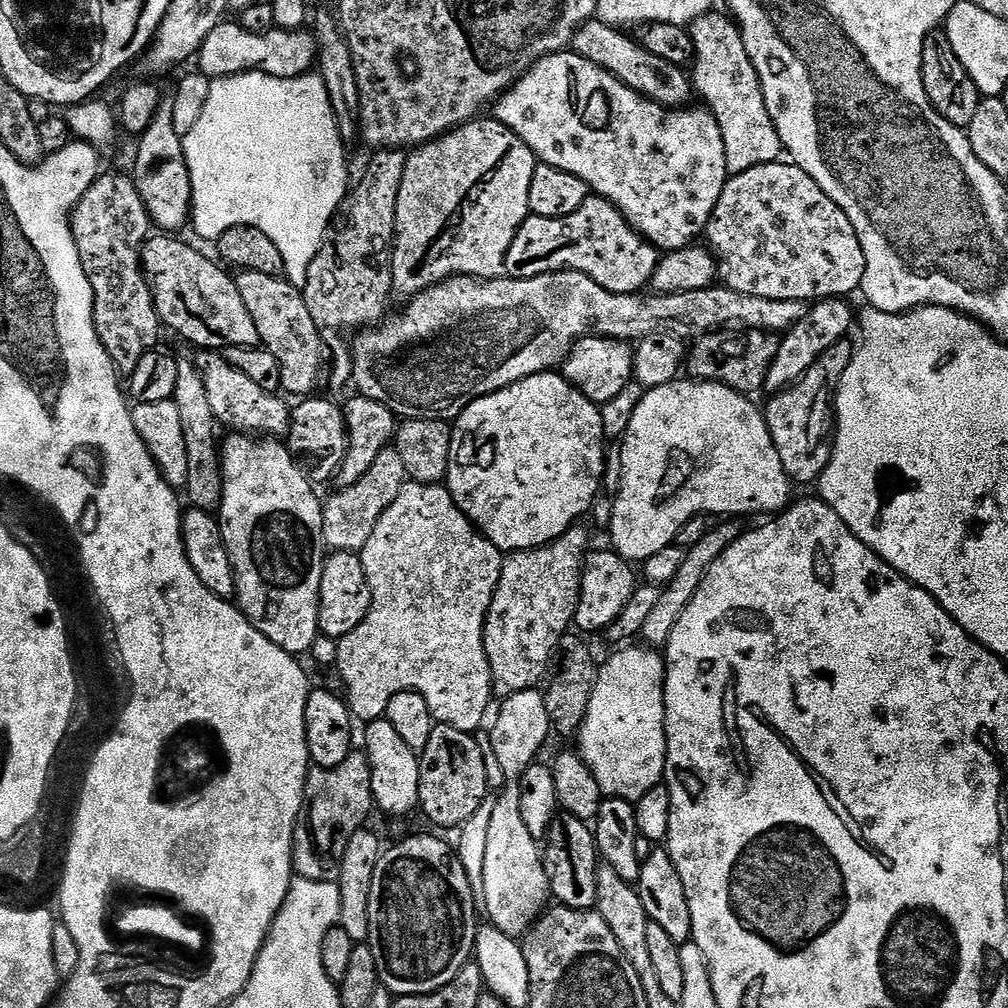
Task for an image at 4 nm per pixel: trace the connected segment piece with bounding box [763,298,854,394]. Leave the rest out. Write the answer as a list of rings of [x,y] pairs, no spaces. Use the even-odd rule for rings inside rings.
[[[844,298],[815,301],[809,307],[808,315],[803,316],[789,332],[783,333],[776,350],[776,356],[772,359],[772,365],[768,367],[766,382],[763,386],[765,393],[782,392],[785,388],[795,384],[796,381],[801,380],[806,374],[806,370],[810,370],[810,366],[814,366],[814,362],[819,356],[826,354],[826,350],[830,350],[830,346],[845,339],[851,328],[853,331],[854,312],[852,316],[852,308],[848,303],[849,301]]]

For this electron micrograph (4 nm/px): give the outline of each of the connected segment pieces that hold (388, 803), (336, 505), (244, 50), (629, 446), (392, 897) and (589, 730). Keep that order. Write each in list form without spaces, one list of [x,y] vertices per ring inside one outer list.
[[[383,718],[373,720],[364,732],[363,751],[368,757],[372,798],[377,809],[388,816],[404,816],[407,812],[417,811],[420,803],[420,757]]]
[[[393,447],[384,448],[374,460],[366,474],[353,486],[335,491],[334,496],[325,501],[323,512],[323,538],[331,551],[359,552],[373,533],[378,518],[394,502],[407,483],[404,463]]]
[[[221,22],[206,34],[198,53],[198,71],[209,81],[237,76],[243,72],[261,72],[274,78],[294,78],[305,75],[316,59],[316,37],[308,30],[282,30],[271,28],[262,34],[250,34],[239,22]]]
[[[691,378],[674,379],[666,386],[647,389],[643,395],[628,420],[628,429],[624,432],[624,445],[620,448],[620,489],[617,490],[616,501],[612,504],[612,525],[608,528],[609,534],[612,535],[611,551],[617,552],[623,560],[629,562],[637,562],[636,560],[645,562],[666,547],[675,545],[676,536],[696,516],[711,514],[716,518],[740,518],[736,516],[752,516],[755,512],[779,514],[788,507],[790,503],[788,495],[794,488],[782,466],[782,458],[778,458],[778,450],[774,450],[774,442],[770,438],[764,413],[759,407],[756,409],[756,404],[752,401],[755,399],[749,398],[743,392],[735,392],[725,384]]]
[[[408,836],[405,840],[398,841],[393,848],[385,847],[381,851],[378,862],[374,866],[374,880],[370,882],[370,930],[366,943],[374,954],[374,962],[380,975],[381,985],[387,988],[393,997],[421,996],[422,994],[437,992],[439,988],[445,988],[464,969],[464,965],[473,959],[478,927],[478,919],[476,920],[476,902],[478,906],[478,900],[477,897],[476,900],[472,897],[472,888],[474,888],[474,881],[466,874],[453,845],[451,848],[446,841],[439,840],[436,836]]]
[[[624,646],[609,658],[605,664],[599,665],[596,673],[596,685],[590,694],[590,704],[586,710],[586,718],[582,722],[578,733],[578,741],[580,740],[580,748],[578,754],[584,759],[584,765],[592,771],[594,778],[598,782],[601,793],[605,797],[615,798],[617,800],[638,801],[642,798],[642,794],[646,794],[650,789],[657,787],[664,779],[664,758],[666,756],[666,740],[664,738],[664,658],[659,651],[653,650],[648,646],[639,646],[640,648],[632,648],[636,646]]]

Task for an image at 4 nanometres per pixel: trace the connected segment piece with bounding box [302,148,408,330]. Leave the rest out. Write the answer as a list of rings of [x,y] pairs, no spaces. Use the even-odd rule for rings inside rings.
[[[381,148],[371,153],[372,161],[360,176],[360,181],[351,185],[350,191],[340,203],[340,210],[332,220],[332,227],[324,235],[322,246],[310,262],[310,274],[306,274],[306,286],[302,289],[310,318],[322,330],[328,328],[356,328],[364,330],[379,325],[389,311],[388,296],[392,291],[392,242],[396,239],[396,207],[398,186],[402,186],[402,174],[406,170],[408,156],[399,148]]]

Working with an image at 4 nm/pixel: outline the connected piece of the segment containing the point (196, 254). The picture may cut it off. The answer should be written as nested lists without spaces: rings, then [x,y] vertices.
[[[172,234],[149,235],[140,252],[140,266],[161,325],[165,329],[173,328],[200,350],[257,347],[258,328],[254,326],[254,318],[250,318],[250,310],[246,310],[246,302],[242,302],[242,294],[238,294],[235,279],[228,277],[229,273],[215,259],[212,261],[186,241],[176,239],[180,238]]]

